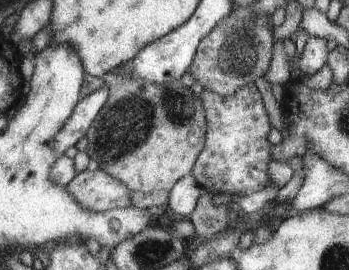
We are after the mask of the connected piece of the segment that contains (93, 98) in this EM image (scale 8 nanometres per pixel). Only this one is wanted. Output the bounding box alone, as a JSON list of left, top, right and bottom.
[55,86,109,155]

